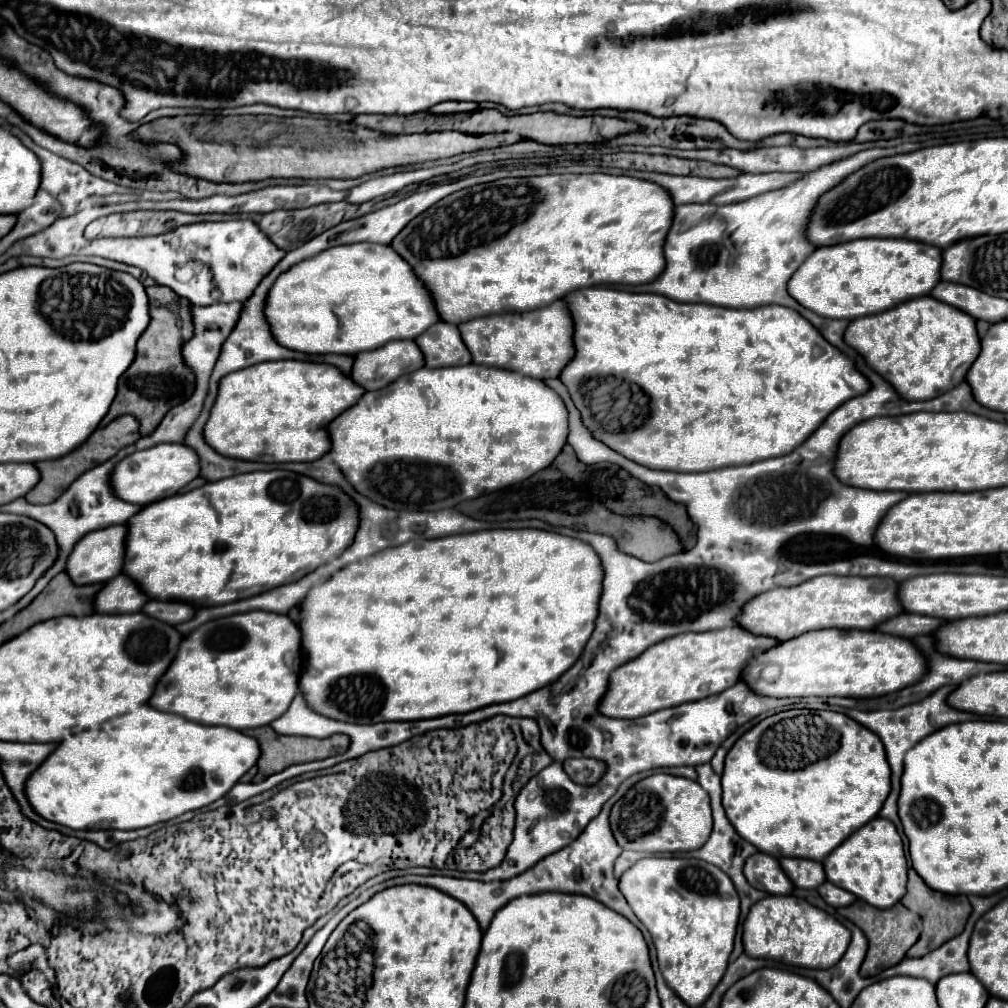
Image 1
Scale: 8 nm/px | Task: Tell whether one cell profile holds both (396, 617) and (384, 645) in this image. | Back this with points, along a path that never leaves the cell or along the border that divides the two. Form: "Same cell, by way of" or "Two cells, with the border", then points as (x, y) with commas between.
Same cell, by way of (389, 631)

